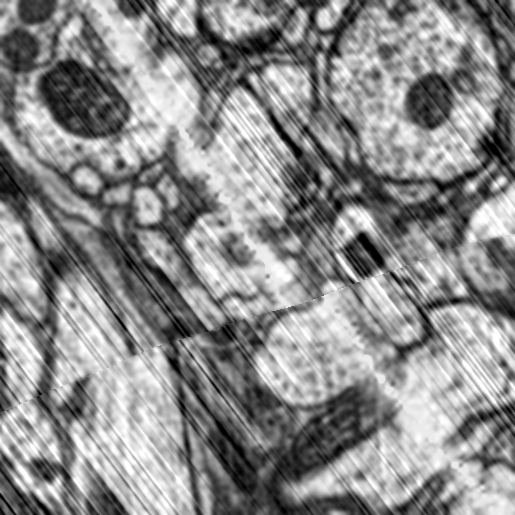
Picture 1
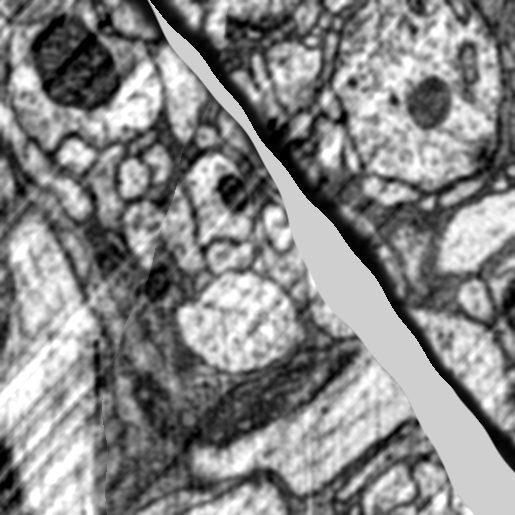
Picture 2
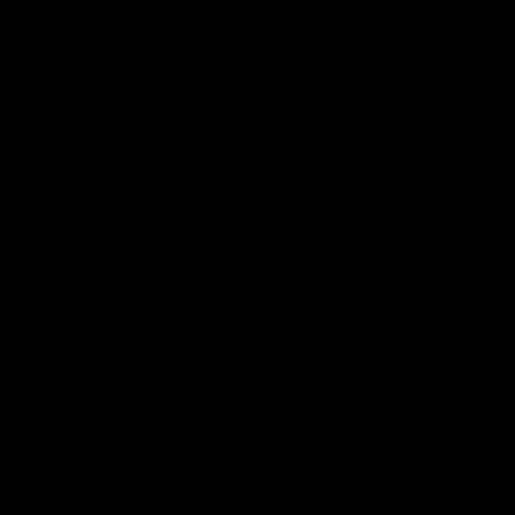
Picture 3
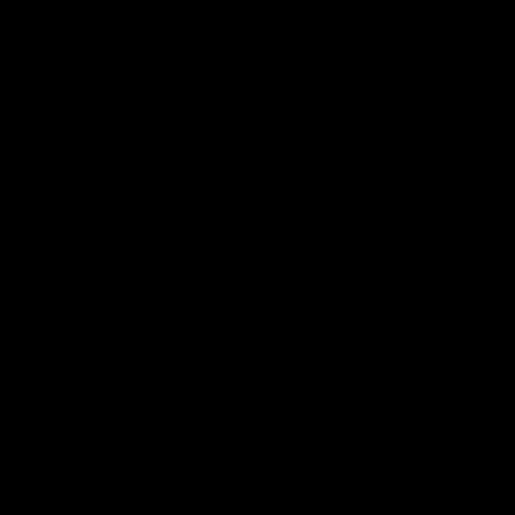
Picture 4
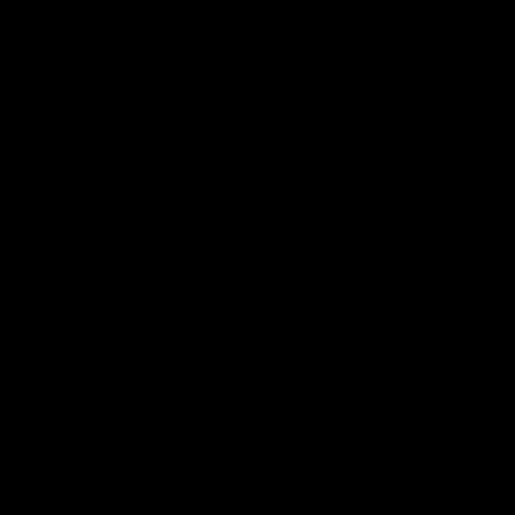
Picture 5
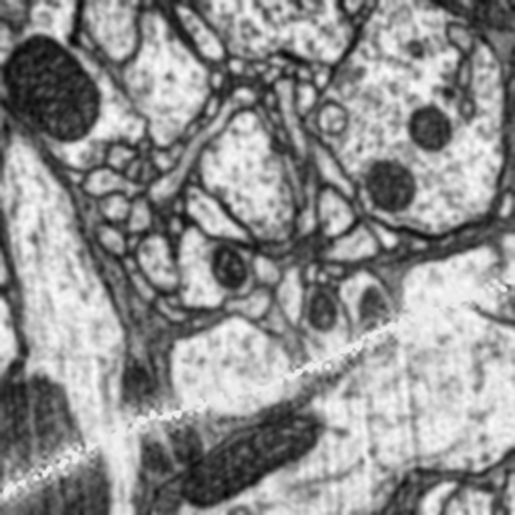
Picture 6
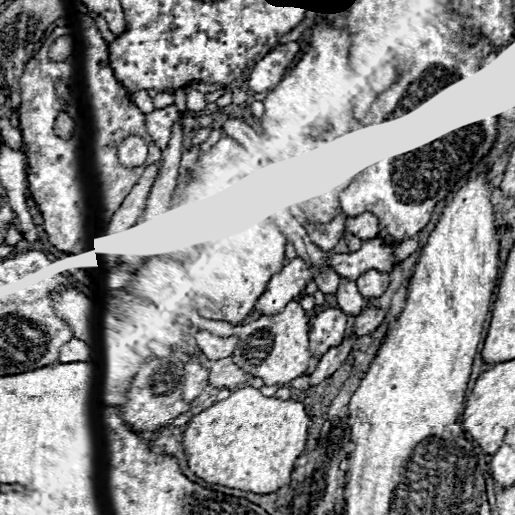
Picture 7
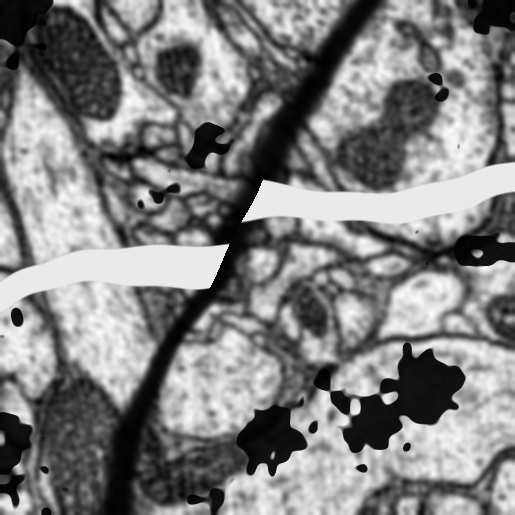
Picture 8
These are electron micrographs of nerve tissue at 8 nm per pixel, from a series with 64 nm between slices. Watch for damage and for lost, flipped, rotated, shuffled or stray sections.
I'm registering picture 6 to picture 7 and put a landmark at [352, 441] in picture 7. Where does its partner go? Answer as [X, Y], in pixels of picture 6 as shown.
[122, 379]

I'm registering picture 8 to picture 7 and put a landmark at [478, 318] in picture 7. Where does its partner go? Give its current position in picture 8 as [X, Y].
[28, 224]

